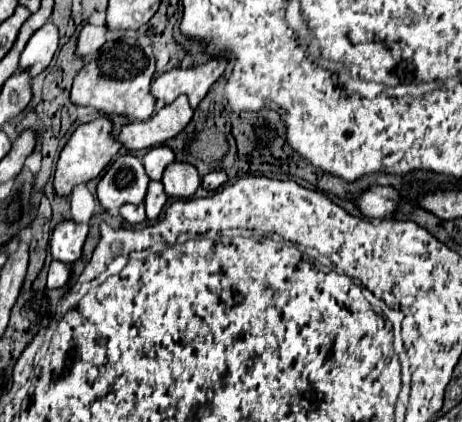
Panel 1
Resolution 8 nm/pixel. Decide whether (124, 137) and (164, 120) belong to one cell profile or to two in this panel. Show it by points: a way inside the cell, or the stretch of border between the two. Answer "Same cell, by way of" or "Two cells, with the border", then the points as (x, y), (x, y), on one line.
Same cell, by way of (131, 144), (154, 125)

